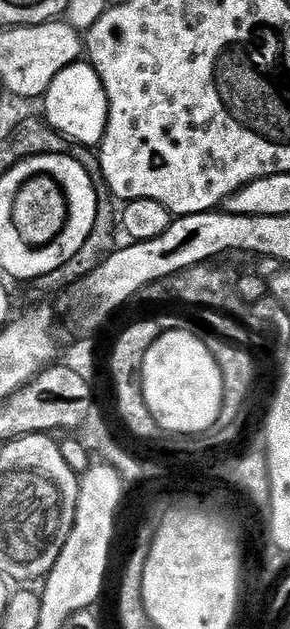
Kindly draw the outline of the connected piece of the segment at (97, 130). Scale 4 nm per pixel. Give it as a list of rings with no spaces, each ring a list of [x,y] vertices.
[[[89,61],[74,62],[47,88],[44,95],[46,103],[46,122],[55,135],[63,134],[82,146],[97,147],[101,143],[108,124],[108,96],[100,76]]]

